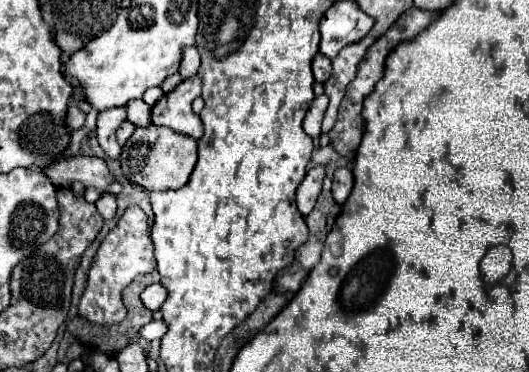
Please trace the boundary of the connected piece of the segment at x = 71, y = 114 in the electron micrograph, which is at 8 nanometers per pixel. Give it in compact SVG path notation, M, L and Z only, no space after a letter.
M70 104L70 108L68 108L68 120L66 122L68 122L70 130L78 130L80 126L84 126L86 114L82 110L78 110L76 104Z

